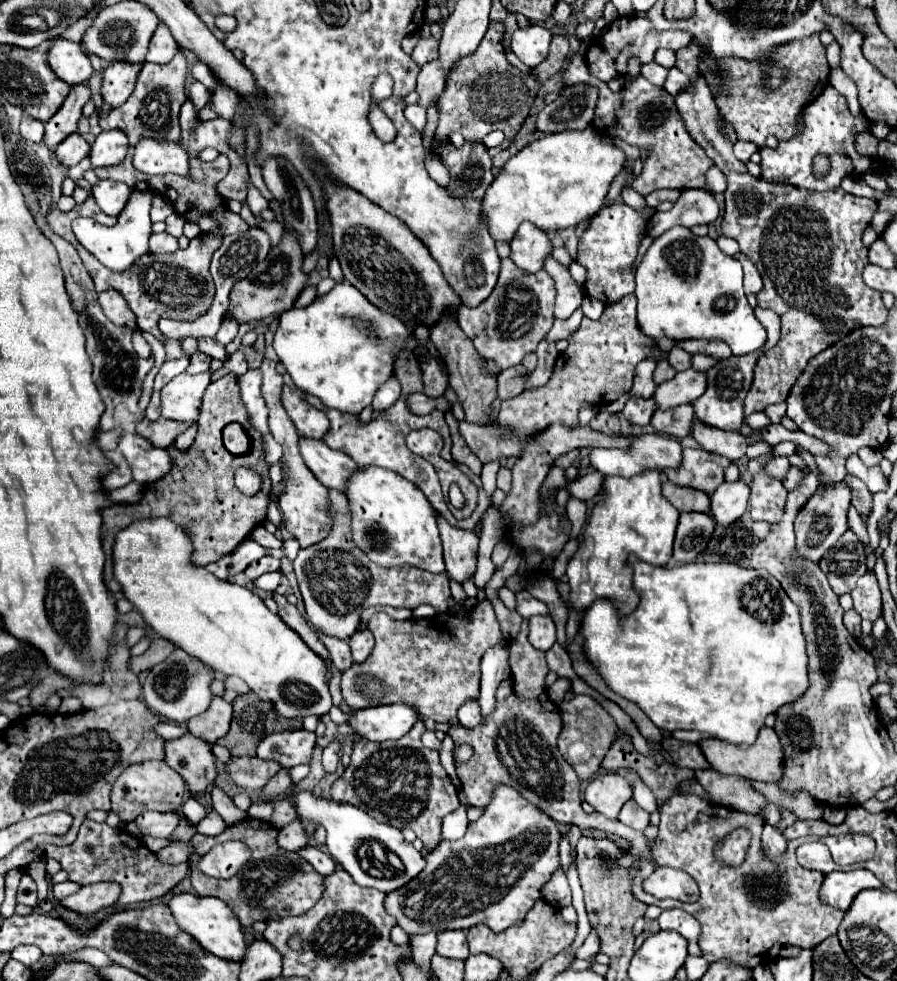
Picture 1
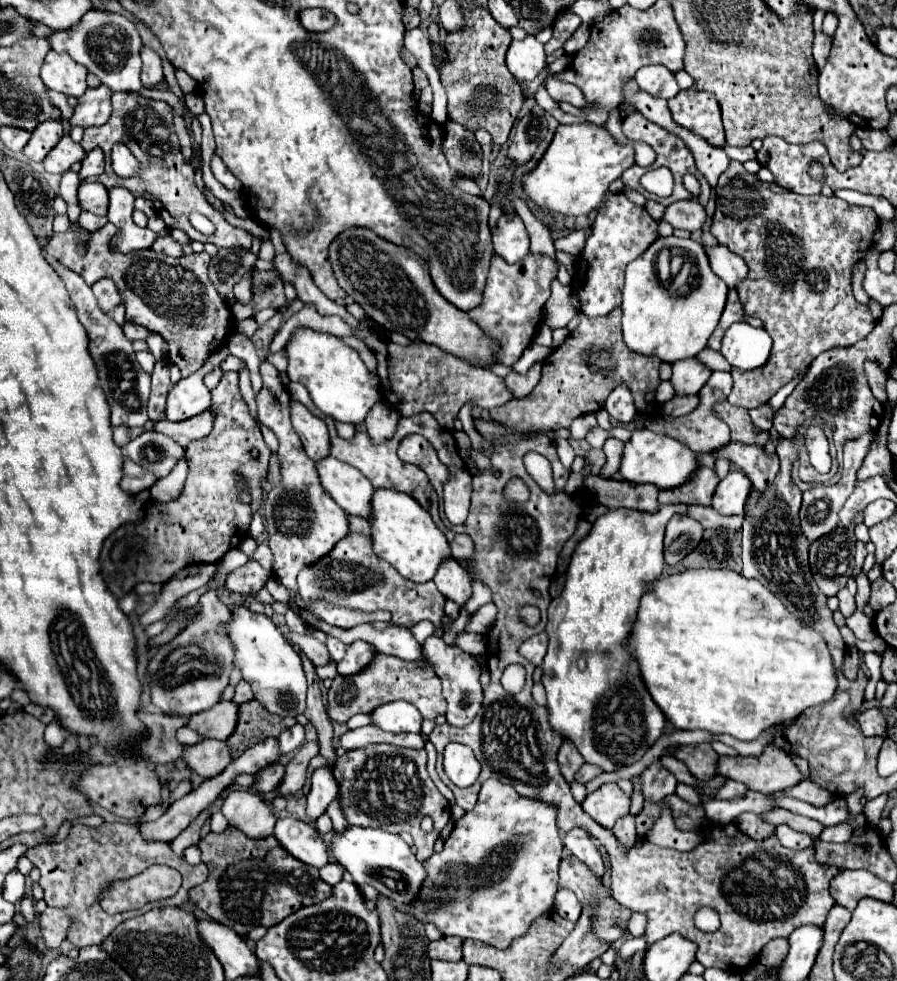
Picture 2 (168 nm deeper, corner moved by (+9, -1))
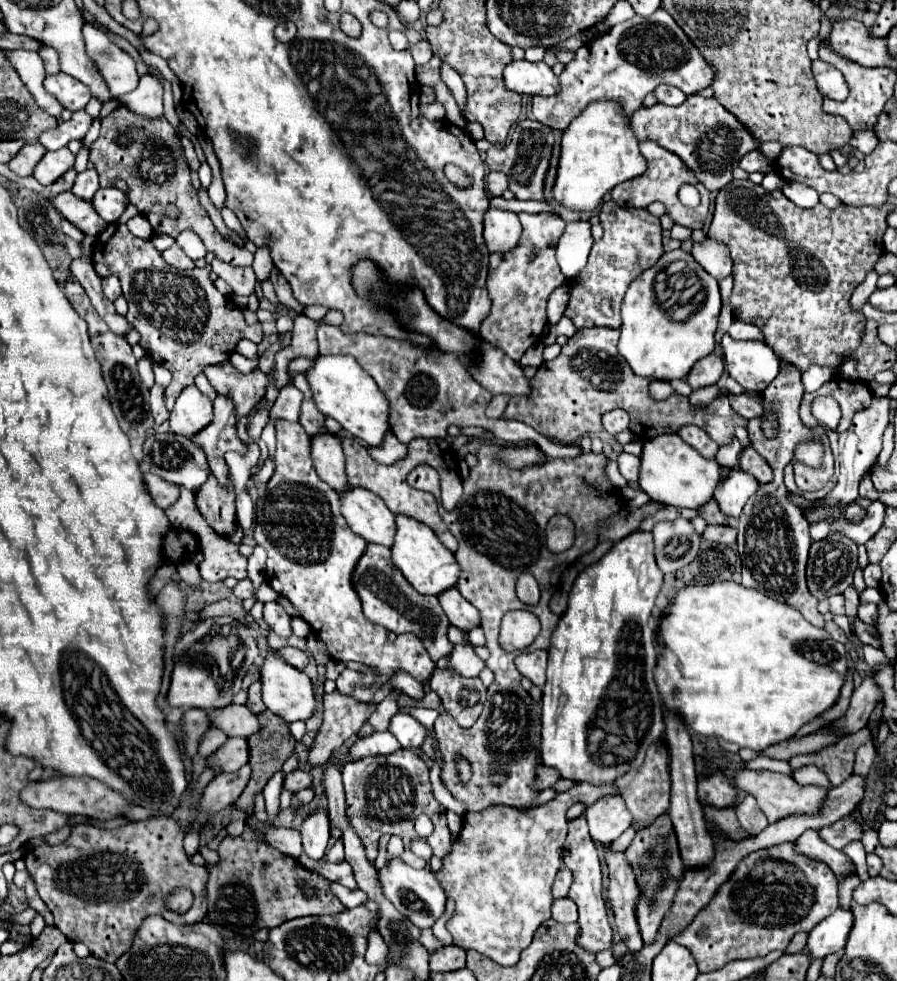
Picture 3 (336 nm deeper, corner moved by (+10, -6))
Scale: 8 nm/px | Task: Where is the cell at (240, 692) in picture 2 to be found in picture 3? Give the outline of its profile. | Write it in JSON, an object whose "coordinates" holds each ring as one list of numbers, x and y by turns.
{"coordinates":[[258,681,248,687,248,701,246,701,246,707,248,707,252,713,260,713,260,711,266,709,264,703,262,703,262,699,260,699,260,683,258,683]]}

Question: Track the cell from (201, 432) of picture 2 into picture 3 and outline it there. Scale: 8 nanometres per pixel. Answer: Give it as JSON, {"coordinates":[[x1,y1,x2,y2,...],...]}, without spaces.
{"coordinates":[[222,395,214,401,214,419,202,431,198,431,192,441,208,455,210,469,216,473,220,483,226,483,228,467,224,461,226,451,236,451,240,455,246,453,246,443,242,443,236,435,234,427,234,407,230,399,222,399]]}

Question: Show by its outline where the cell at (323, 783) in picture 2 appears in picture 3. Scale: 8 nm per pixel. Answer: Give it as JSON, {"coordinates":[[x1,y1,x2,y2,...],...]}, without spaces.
{"coordinates":[[316,807,300,827,302,835,302,845,304,851,312,859,320,859,326,855,326,845,330,839,330,821,328,821,328,811,324,807]]}

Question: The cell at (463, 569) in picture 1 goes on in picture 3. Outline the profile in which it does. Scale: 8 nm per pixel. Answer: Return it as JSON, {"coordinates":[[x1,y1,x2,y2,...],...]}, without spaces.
{"coordinates":[[448,587,448,591,442,591,438,595,438,599,440,599,440,605,442,605,444,613,448,615,450,623,456,625,458,629,468,631,468,629,474,629,480,625,478,609,474,609,472,603,460,595,458,587]]}

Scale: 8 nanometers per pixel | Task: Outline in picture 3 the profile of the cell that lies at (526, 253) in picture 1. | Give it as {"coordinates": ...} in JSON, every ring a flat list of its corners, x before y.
{"coordinates":[[488,209,484,219,484,239,490,253,512,251,522,235,522,225,516,213,502,209]]}

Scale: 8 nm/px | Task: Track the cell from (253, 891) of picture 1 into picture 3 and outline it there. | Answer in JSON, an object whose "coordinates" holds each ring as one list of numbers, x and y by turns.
{"coordinates":[[250,829,238,837,224,837,218,845,220,861,216,865,206,865,206,893,210,917,214,919,212,925,250,937,264,927,272,929,288,919,306,915,336,915,338,911,344,911,344,905,334,899,328,879,308,871,294,857,254,839,258,839,258,835]]}

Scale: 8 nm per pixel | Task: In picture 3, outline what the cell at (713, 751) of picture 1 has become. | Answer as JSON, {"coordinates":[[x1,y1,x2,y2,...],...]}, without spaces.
{"coordinates":[[738,771,734,777,736,789,752,795,758,801,758,807,768,817,770,823,778,821,780,817,794,815,794,813,818,813,822,799,826,797,826,789,814,787,814,785,798,785,790,775,774,773,774,771]]}

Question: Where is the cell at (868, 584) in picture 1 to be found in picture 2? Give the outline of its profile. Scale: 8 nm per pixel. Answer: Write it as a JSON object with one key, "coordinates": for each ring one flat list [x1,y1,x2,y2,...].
{"coordinates":[[841,588,839,592,837,592,837,598,839,598,839,610,841,610,841,614,847,618,847,616,851,616,853,612,855,612,855,598,849,594,849,590,847,588]]}

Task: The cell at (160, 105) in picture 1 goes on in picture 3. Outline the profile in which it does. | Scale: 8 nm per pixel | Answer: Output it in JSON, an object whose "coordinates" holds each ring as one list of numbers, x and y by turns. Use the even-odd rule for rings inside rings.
{"coordinates":[[126,107,112,111,108,117,102,119,100,135,90,145,90,163,94,163,100,175,100,187,112,187,116,179,126,181,130,203,134,203,140,209,140,213,148,217,154,233,166,233,176,237,184,229,192,229,202,239,206,249,216,253,218,259,232,265,252,265,254,253,222,237,216,231,208,213,198,203,196,189,190,183,190,169,184,159,182,145,174,133,174,127,168,123,166,117,154,119,140,117],[140,159,142,159,142,175,140,175],[152,177,158,177,158,181,154,181],[168,205,178,207,180,211,178,219,168,219,164,215,164,209]]}

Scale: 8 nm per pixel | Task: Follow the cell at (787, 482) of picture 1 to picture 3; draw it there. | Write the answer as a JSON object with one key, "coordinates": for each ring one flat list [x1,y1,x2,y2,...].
{"coordinates":[[746,447,740,453,740,469,748,475,754,475,758,479,758,483,768,483,772,479,772,471,770,465,766,463,766,459,762,459,762,455,758,455,756,449]]}

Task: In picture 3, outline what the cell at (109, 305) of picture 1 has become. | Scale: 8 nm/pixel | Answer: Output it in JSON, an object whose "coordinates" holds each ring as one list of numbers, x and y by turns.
{"coordinates":[[104,277,102,279,102,291,104,291,104,295,108,297,108,301,116,301,120,295,122,295,122,291,120,291,120,283,118,283,118,277]]}

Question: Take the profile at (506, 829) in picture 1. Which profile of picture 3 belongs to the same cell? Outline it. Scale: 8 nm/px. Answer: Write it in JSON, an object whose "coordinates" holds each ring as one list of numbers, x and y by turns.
{"coordinates":[[578,783,570,791,560,793,556,799,540,807,518,809,512,805,490,805,482,811,466,813,464,825,450,849,450,855,442,857,442,867,438,871,432,871,446,897,452,899,456,905,454,915,446,923,446,929,454,937,454,945,464,947,466,951,474,949,500,965,518,963,522,949,532,943,534,931,542,925,542,921,550,919,552,883,558,869,562,867,562,843,568,829,566,811,578,801,590,805,596,799,612,793,618,793,616,785,594,787,590,783]]}

